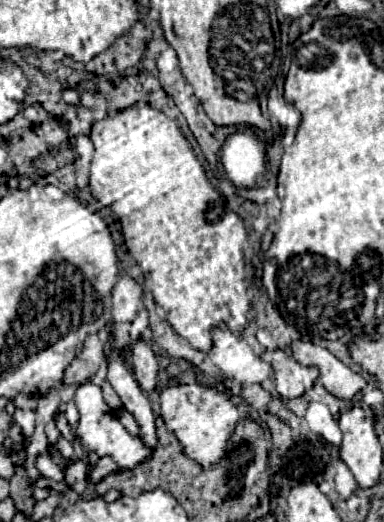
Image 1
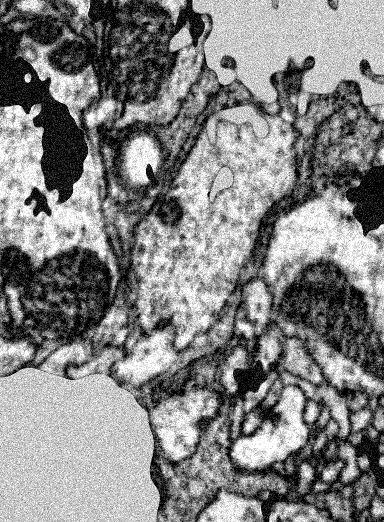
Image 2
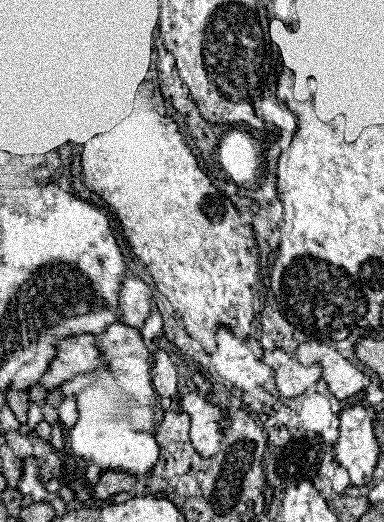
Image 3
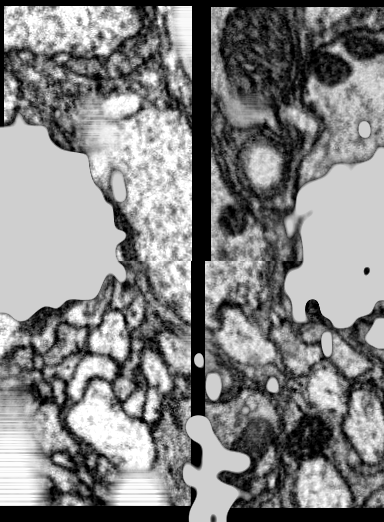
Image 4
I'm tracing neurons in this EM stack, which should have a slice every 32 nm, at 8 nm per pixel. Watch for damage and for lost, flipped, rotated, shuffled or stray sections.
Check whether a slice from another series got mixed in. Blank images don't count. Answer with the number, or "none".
none

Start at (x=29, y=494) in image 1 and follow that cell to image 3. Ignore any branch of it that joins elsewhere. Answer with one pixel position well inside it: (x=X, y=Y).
(x=12, y=500)

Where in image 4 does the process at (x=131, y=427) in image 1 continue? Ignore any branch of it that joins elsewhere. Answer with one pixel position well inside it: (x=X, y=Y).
(x=133, y=408)

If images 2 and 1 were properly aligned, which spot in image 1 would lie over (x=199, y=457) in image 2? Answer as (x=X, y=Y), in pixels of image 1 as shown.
(x=184, y=457)

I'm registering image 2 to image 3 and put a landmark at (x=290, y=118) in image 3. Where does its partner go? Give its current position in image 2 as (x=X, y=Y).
(x=88, y=115)

